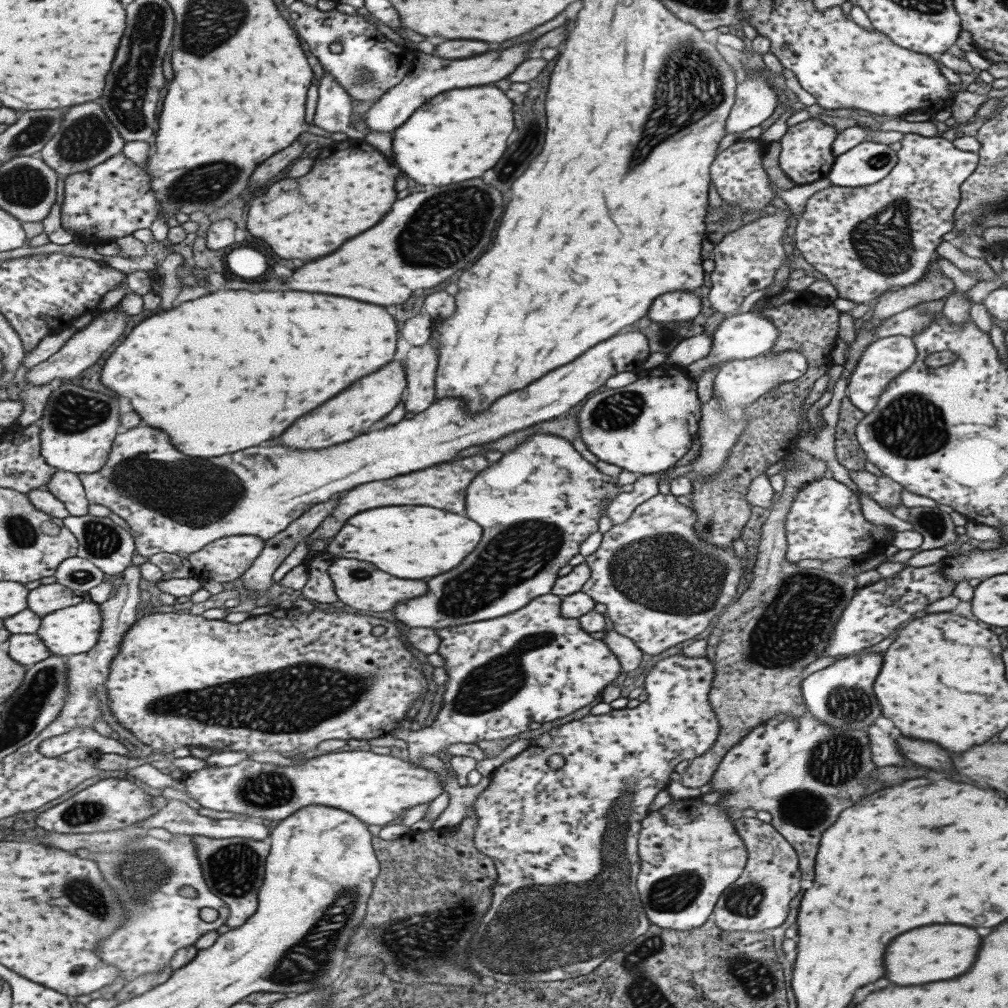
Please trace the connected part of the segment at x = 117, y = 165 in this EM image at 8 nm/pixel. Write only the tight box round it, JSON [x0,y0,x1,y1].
[61,156,162,244]

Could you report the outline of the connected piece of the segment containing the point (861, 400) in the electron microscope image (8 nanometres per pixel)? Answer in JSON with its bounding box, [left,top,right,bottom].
[846,335,917,414]

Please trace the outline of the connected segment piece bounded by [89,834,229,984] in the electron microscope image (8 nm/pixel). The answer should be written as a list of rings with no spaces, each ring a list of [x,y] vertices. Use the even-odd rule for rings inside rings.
[[[145,834],[127,845],[122,851],[90,853],[90,858],[100,866],[106,882],[115,888],[123,906],[127,910],[131,908],[131,916],[121,926],[121,930],[117,930],[117,934],[103,940],[99,946],[101,960],[111,966],[116,966],[120,970],[119,978],[124,979],[126,984],[139,976],[144,976],[144,974],[163,970],[165,965],[171,962],[177,950],[193,945],[201,934],[226,924],[226,918],[229,914],[227,905],[209,892],[199,866],[195,847],[195,843],[189,835],[173,835],[172,840],[165,841]],[[185,886],[191,886],[197,892],[197,896],[195,898],[179,896],[179,890]],[[201,908],[217,910],[217,918],[212,922],[204,922],[199,917]]]

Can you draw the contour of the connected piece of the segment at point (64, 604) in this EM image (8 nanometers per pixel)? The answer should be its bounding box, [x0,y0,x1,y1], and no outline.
[28,582,89,616]

